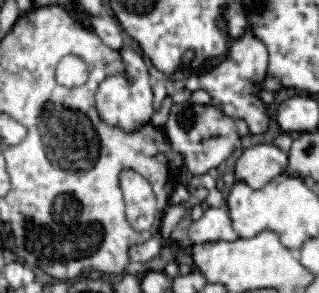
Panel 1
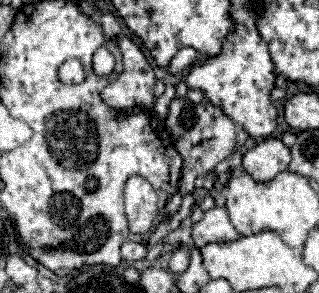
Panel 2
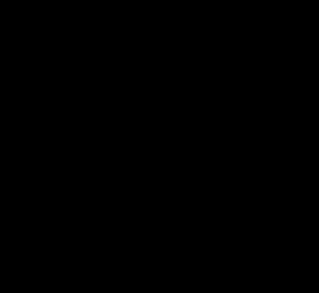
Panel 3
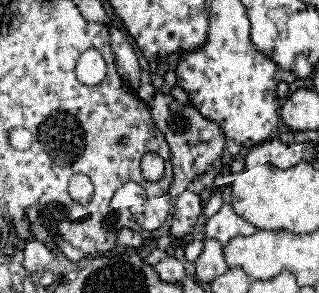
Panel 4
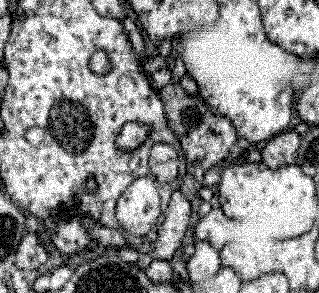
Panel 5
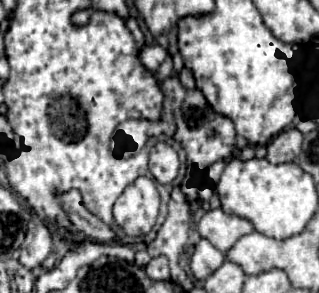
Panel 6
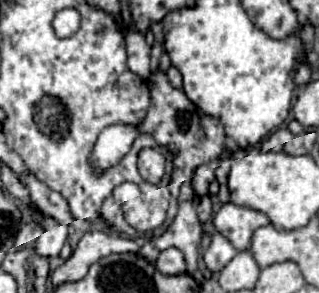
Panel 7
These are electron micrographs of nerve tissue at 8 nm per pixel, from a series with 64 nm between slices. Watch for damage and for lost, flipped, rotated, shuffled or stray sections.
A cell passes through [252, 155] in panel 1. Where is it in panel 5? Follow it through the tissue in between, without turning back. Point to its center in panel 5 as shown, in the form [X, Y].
[282, 150]

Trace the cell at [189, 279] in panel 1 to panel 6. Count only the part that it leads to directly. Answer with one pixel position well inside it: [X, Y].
[206, 259]

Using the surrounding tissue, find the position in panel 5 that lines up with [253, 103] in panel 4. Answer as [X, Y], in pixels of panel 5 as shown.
[264, 98]

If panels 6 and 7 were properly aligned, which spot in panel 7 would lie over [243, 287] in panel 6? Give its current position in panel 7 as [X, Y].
[255, 283]

